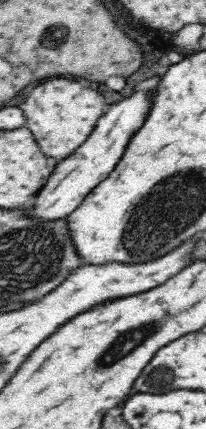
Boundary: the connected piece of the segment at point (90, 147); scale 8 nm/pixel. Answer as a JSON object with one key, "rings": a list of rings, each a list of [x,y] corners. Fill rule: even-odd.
{"rings":[[[137,90],[133,96],[123,98],[121,102],[115,102],[109,112],[103,114],[103,118],[97,122],[93,134],[87,138],[83,146],[79,146],[67,160],[59,162],[53,170],[51,178],[39,192],[33,208],[29,208],[31,216],[45,218],[45,220],[57,220],[65,218],[75,210],[83,199],[100,182],[103,182],[113,172],[117,162],[121,160],[131,136],[143,126],[153,102],[153,90]]]}

